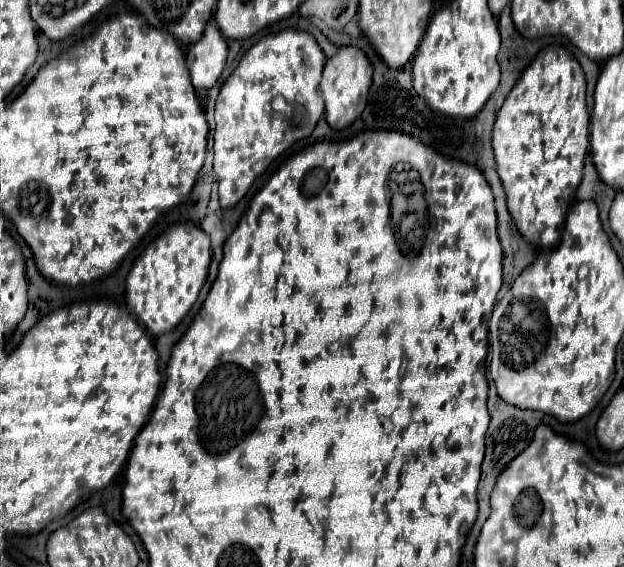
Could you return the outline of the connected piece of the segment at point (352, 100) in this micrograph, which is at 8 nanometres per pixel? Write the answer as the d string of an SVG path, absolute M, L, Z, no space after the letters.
M343 45L331 59L327 59L319 91L325 101L325 119L333 129L343 129L351 125L363 113L367 103L367 93L371 87L371 75L373 75L373 65L367 59L367 55L357 47Z

